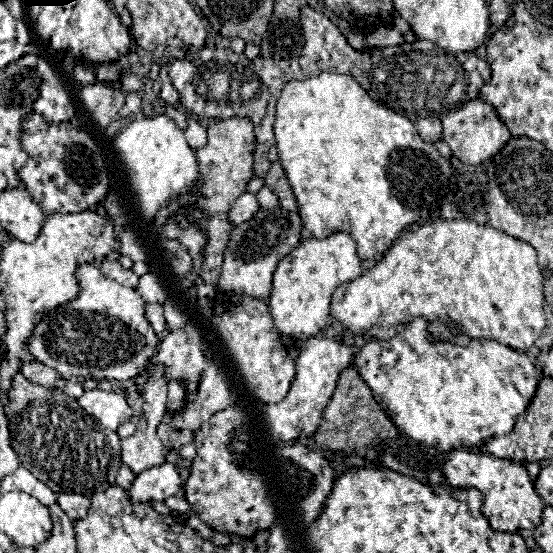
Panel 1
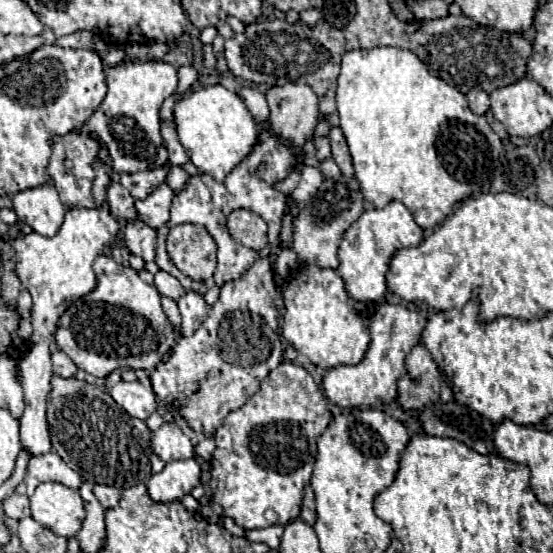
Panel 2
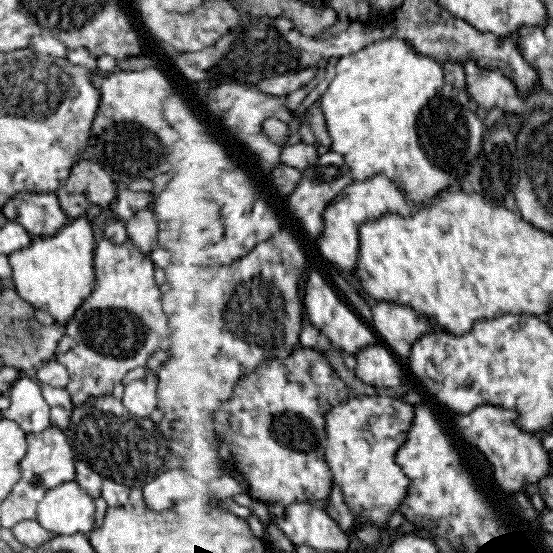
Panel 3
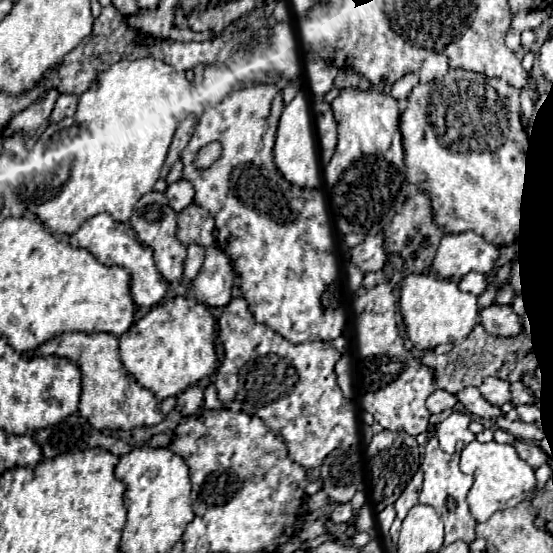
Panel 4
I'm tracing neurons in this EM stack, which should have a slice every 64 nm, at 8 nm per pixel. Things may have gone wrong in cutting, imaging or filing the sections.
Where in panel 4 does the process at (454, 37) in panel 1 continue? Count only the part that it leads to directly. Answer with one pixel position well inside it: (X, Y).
(46, 24)

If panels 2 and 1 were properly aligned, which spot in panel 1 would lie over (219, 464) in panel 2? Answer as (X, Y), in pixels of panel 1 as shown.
(196, 470)

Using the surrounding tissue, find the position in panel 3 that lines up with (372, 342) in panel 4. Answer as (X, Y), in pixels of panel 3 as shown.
(112, 297)

